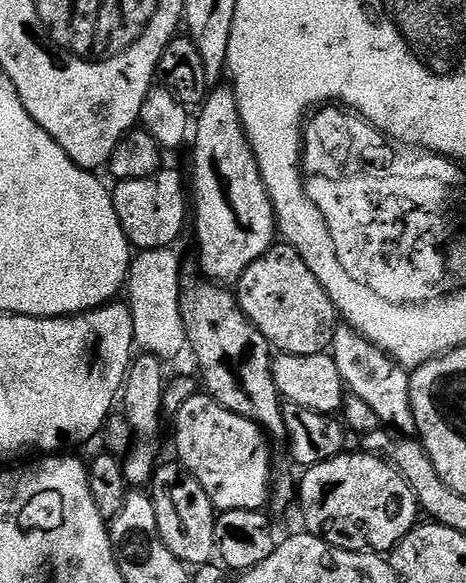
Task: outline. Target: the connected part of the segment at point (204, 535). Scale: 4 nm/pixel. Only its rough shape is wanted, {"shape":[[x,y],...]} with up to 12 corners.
{"shape":[[180,462],[158,466],[159,537],[183,564],[214,562],[218,512]]}

